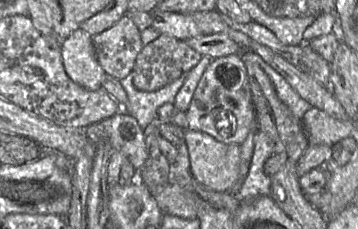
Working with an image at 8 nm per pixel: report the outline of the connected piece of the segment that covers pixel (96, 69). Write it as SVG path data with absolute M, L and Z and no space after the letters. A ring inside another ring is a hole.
M79 28L62 40L62 61L67 75L83 88L95 91L102 87L104 70L98 63L93 36Z

